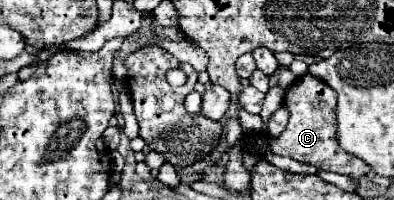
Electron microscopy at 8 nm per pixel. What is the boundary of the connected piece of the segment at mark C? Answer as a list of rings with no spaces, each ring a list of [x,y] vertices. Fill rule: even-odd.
[[[304,76],[302,80],[296,80],[296,84],[292,84],[288,88],[286,98],[284,98],[284,106],[290,112],[290,120],[288,120],[286,130],[278,138],[270,138],[266,134],[246,134],[242,138],[244,152],[250,152],[250,154],[256,154],[262,158],[264,152],[268,148],[272,148],[274,154],[288,156],[298,162],[308,162],[316,168],[344,174],[350,178],[360,178],[370,172],[370,168],[362,160],[344,152],[336,140],[336,116],[334,116],[336,92],[330,86],[326,86],[324,82],[320,82],[312,76]]]

